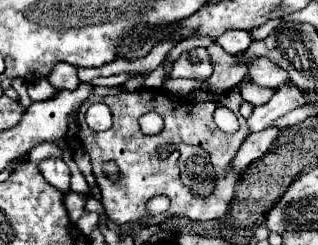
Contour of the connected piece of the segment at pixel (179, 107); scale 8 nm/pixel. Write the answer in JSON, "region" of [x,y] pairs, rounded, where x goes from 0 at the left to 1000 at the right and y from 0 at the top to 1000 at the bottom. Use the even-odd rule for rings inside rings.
{"region":[[[752,343],[733,351],[701,408],[676,416],[676,408],[651,408],[651,416],[613,416],[594,400],[557,400],[544,392],[544,408],[531,400],[525,376],[513,367],[431,367],[431,376],[381,376],[374,392],[286,392],[242,465],[242,563],[255,571],[261,612],[280,629],[286,645],[286,678],[292,678],[292,710],[305,727],[305,759],[318,776],[324,800],[324,849],[343,882],[349,906],[362,914],[393,914],[393,906],[437,906],[437,914],[462,914],[462,922],[500,922],[513,914],[525,890],[538,882],[588,882],[601,898],[676,898],[676,890],[701,890],[720,865],[726,816],[733,816],[733,776],[739,751],[758,735],[764,694],[720,694],[745,612],[758,604],[764,571],[789,547],[777,522],[777,490],[764,473],[752,473],[752,433],[758,433],[764,400],[752,376]],[[299,416],[324,416],[343,433],[349,465],[355,465],[355,514],[330,539],[292,539],[274,506],[267,506],[267,457],[286,424]],[[682,433],[714,433],[726,441],[745,482],[758,522],[739,547],[708,547],[695,539],[676,498],[670,498],[670,457]],[[462,457],[494,457],[513,498],[519,522],[487,547],[487,555],[456,555],[437,531],[437,482]],[[557,588],[607,588],[607,596],[632,596],[657,637],[664,637],[664,669],[676,686],[676,727],[682,727],[682,759],[657,800],[626,800],[607,776],[594,776],[588,759],[575,759],[569,727],[563,727],[563,686],[557,686],[557,645],[563,645],[563,612],[550,604],[525,645],[506,645],[494,604],[506,596],[557,596]],[[343,653],[355,653],[374,686],[374,735],[349,735],[343,718],[330,718],[324,702],[324,669],[336,669]],[[494,792],[519,792],[525,808],[538,808],[538,849],[494,882],[494,890],[469,890],[456,882],[456,833],[475,800]]]}

